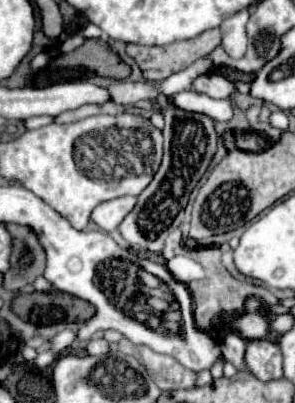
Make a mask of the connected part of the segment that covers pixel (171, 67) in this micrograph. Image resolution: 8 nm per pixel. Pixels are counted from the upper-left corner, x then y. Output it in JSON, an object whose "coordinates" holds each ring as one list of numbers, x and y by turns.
{"coordinates":[[219,28,206,30,196,38,172,42,168,46,140,46,128,44,126,54,136,60,142,70,142,76,148,82,162,82,170,74,188,68,192,62,208,56,221,44,222,34]]}

